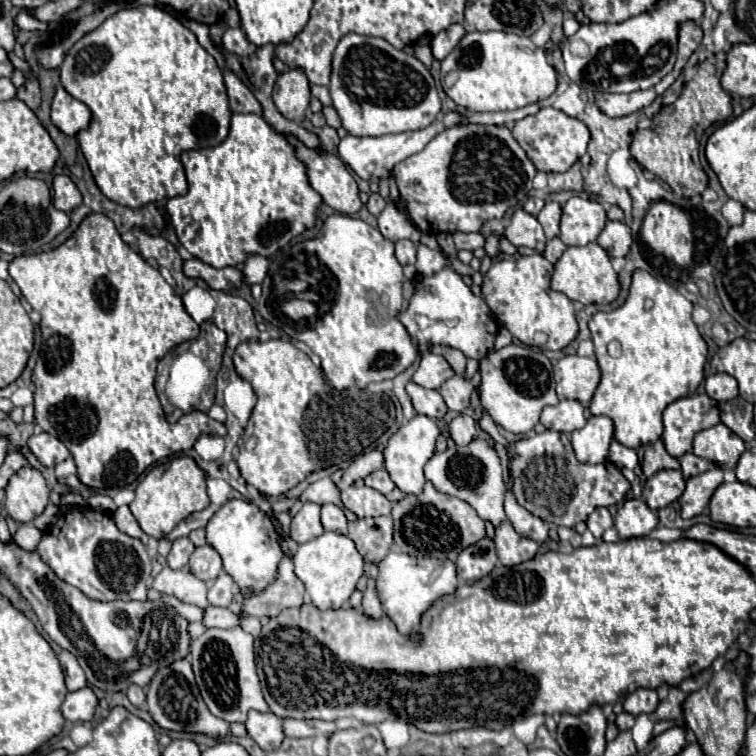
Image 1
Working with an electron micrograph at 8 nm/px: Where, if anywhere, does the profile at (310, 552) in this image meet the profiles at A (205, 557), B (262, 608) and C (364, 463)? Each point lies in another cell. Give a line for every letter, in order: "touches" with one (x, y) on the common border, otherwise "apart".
A: apart
B: touches (299, 578)
C: apart

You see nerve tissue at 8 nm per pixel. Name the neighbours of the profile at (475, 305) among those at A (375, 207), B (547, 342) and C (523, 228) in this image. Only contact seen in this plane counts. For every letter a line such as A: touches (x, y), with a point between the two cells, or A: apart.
A: apart
B: touches (490, 311)
C: apart

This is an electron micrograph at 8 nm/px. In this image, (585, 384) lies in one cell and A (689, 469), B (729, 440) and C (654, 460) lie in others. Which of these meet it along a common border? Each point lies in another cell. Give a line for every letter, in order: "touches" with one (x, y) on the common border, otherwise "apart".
A: apart
B: apart
C: apart

